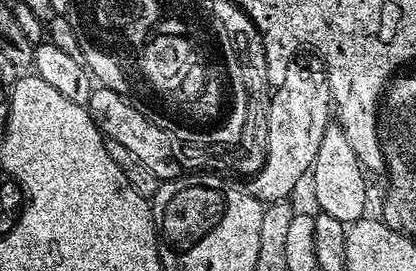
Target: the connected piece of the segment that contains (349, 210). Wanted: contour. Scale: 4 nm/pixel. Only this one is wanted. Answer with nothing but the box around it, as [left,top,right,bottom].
[311,122,369,225]

